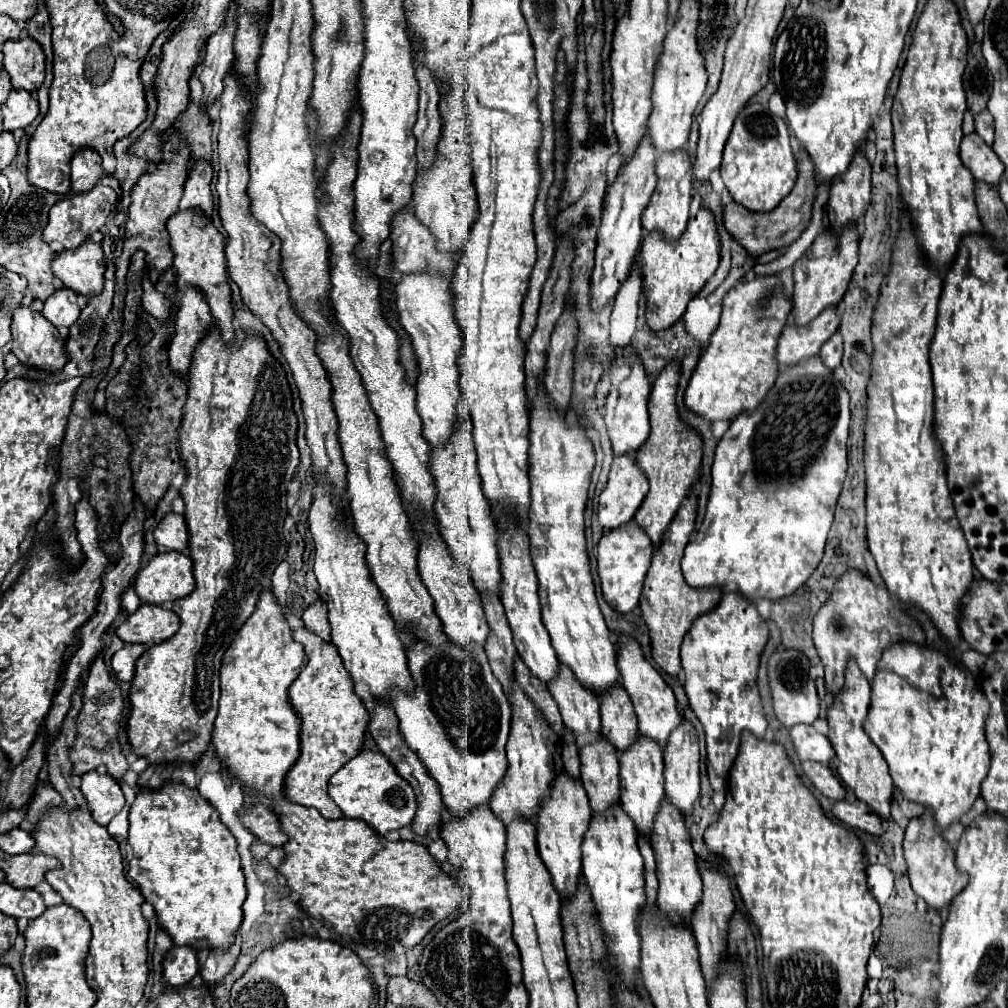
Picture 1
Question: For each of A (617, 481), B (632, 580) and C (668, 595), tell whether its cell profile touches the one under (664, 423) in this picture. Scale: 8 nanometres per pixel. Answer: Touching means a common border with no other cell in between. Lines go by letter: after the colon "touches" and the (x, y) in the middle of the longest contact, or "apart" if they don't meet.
A: touches (646, 480)
B: touches (645, 532)
C: touches (672, 518)

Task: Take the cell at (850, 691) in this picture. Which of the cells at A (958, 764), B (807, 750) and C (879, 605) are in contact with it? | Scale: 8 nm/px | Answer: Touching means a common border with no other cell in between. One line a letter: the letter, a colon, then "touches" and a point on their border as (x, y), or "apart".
A: touches (872, 741)
B: touches (832, 746)
C: touches (845, 673)

